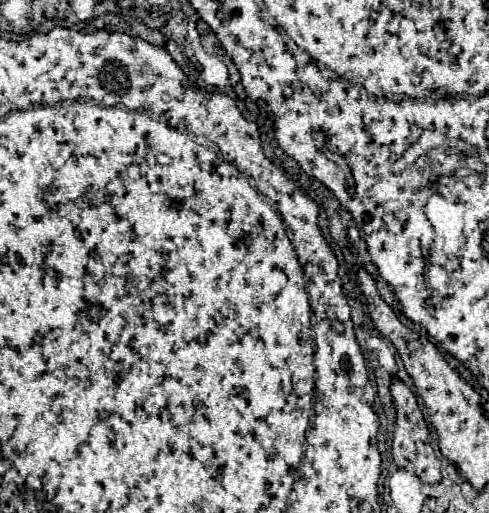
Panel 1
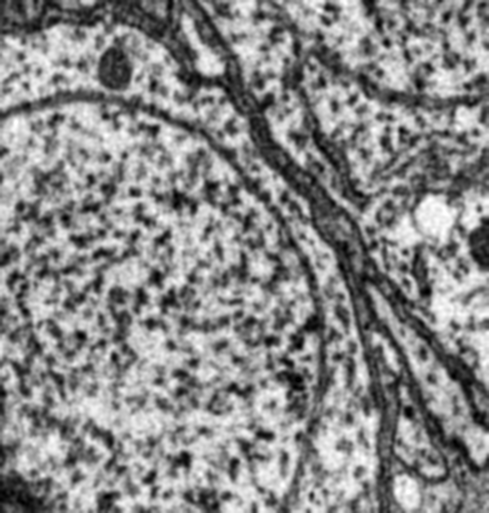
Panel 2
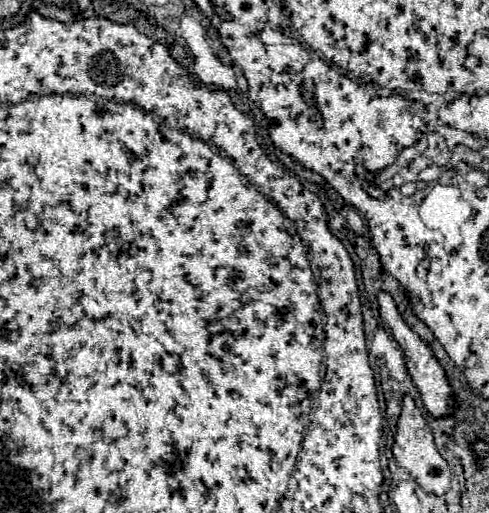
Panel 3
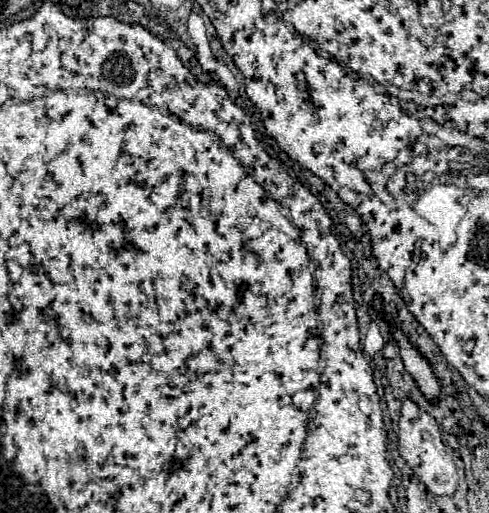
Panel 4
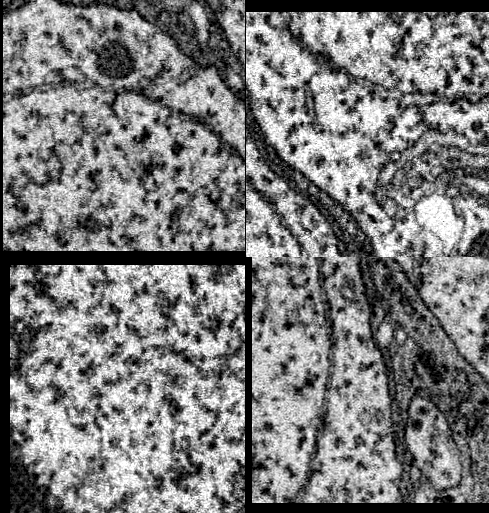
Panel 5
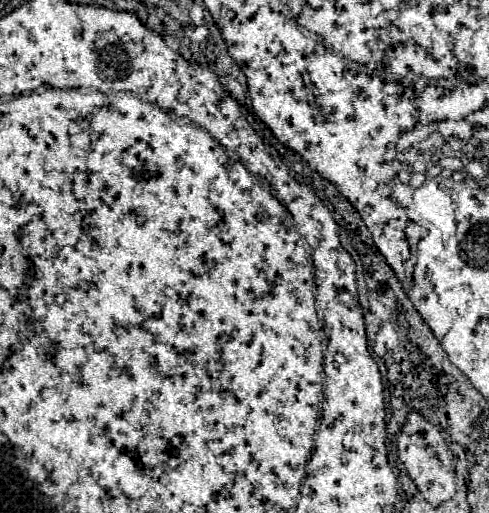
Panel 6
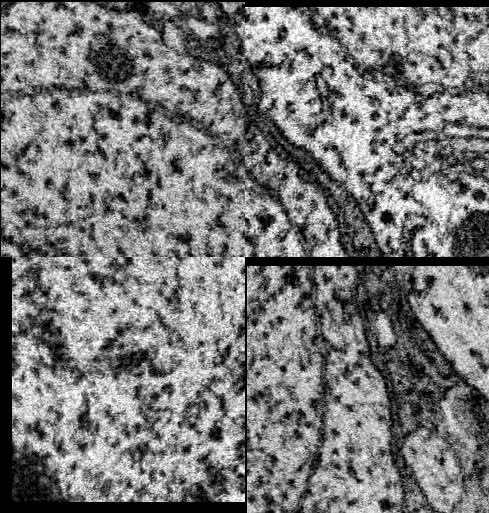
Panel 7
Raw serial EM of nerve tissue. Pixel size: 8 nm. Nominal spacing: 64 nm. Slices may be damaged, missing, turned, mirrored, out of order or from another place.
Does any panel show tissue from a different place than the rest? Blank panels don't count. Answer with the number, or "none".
none

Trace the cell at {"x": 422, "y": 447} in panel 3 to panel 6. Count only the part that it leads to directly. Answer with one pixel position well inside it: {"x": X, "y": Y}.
{"x": 422, "y": 449}

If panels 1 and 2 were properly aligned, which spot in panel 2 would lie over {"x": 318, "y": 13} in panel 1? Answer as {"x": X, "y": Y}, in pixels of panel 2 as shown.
{"x": 322, "y": 7}

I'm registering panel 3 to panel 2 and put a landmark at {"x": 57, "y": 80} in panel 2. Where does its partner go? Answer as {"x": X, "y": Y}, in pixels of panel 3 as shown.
{"x": 43, "y": 81}

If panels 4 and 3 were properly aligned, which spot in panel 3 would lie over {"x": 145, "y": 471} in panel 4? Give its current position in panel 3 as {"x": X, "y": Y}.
{"x": 147, "y": 468}

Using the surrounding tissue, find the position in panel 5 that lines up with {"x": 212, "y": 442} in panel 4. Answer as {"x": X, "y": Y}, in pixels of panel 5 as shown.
{"x": 223, "y": 457}

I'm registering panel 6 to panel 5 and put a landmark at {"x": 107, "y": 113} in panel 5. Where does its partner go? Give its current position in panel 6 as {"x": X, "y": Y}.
{"x": 105, "y": 119}

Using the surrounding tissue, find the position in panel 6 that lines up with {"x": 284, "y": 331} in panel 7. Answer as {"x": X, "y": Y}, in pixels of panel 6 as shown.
{"x": 283, "y": 321}

